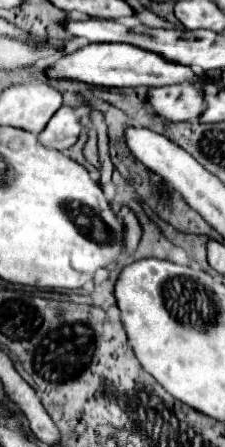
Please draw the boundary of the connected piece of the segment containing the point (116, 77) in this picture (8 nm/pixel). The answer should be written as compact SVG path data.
M87 44L71 54L61 56L45 70L47 80L77 80L89 86L167 86L189 80L205 82L207 74L193 74L191 68L165 60L159 54L141 50L131 44Z

